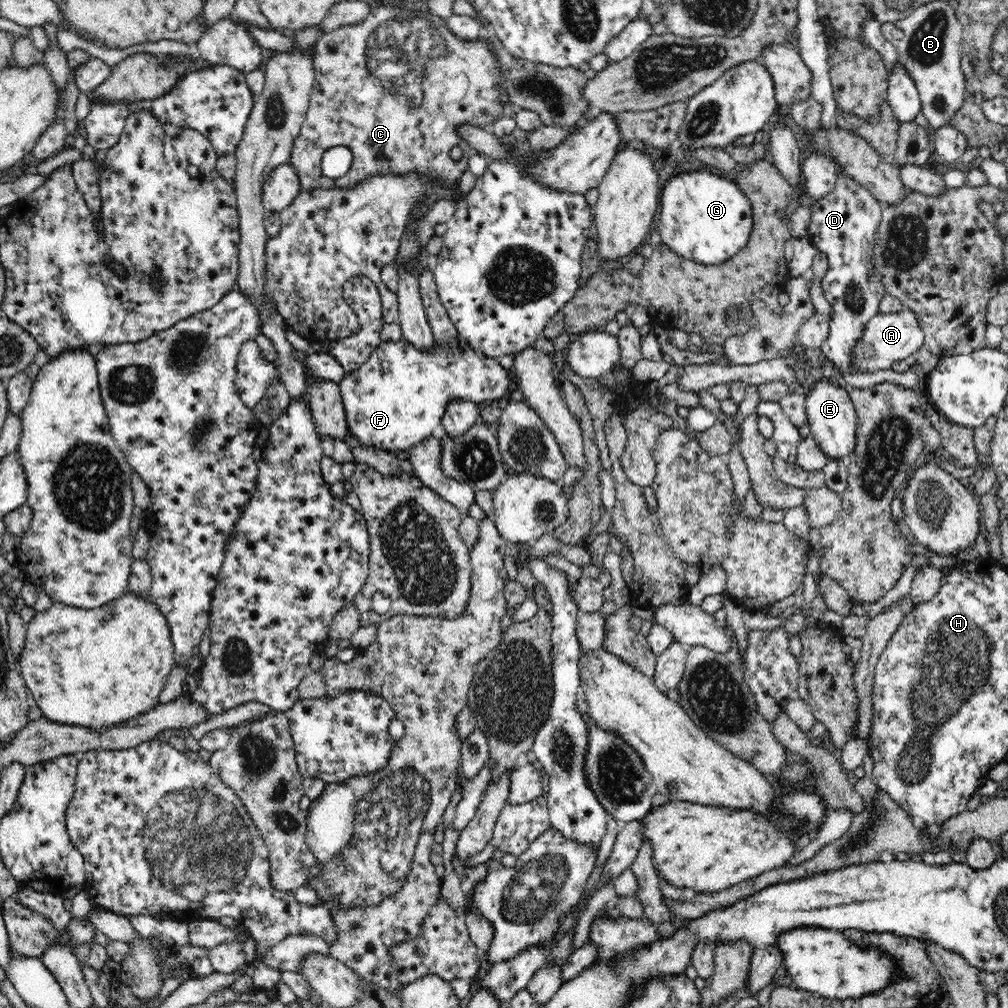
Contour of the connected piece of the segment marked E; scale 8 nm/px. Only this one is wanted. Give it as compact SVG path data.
M827 380L819 381L806 397L806 413L810 436L818 443L829 460L848 459L856 444L858 416L849 397L849 391L843 386L831 384Z

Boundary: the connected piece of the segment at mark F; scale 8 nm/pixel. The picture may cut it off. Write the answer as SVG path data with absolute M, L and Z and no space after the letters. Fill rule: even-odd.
M406 340L381 342L372 351L370 358L354 372L348 373L339 382L343 408L346 414L348 434L352 435L364 447L380 448L393 453L399 450L409 451L424 439L433 436L433 430L440 424L449 401L464 399L480 406L484 402L496 402L503 398L513 384L510 372L500 365L500 361L486 358L474 351L462 341L460 348L437 347L426 353L418 351Z

